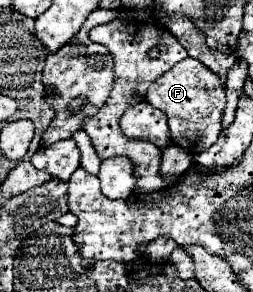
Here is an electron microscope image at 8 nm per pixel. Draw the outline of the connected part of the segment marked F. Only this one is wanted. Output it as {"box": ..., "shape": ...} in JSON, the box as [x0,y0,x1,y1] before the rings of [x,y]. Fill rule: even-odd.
{"box":[146,58,226,154],"shape":[[[184,58],[182,62],[178,62],[172,70],[150,84],[146,92],[146,102],[154,108],[160,108],[168,116],[172,142],[176,146],[182,146],[190,154],[200,154],[218,140],[220,118],[226,106],[224,82],[202,62],[192,58]]]}

